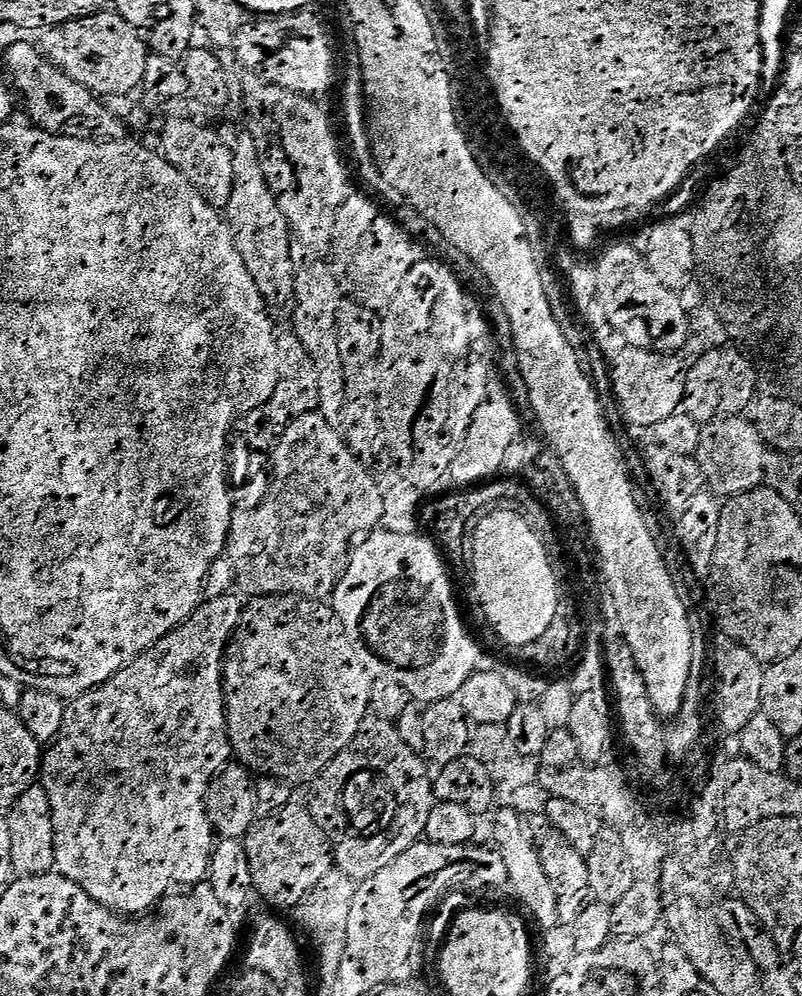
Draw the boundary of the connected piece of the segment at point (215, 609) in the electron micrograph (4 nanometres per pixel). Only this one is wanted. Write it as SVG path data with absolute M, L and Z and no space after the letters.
M235 595L205 599L200 607L194 610L194 614L186 618L186 622L170 630L166 638L162 638L154 647L147 648L137 660L118 670L114 678L110 678L102 686L90 689L86 694L75 697L68 708L63 730L42 756L42 783L48 792L54 818L55 871L82 886L82 890L86 890L86 894L90 894L102 906L129 918L139 917L155 909L165 896L181 886L201 883L212 867L214 833L208 817L208 791L212 781L228 767L234 756L232 739L228 736L228 711L224 708L224 653L232 642L236 627L240 625L246 603L243 595Z

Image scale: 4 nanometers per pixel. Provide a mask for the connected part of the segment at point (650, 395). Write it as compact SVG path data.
M624 346L624 349L616 356L612 364L612 392L624 411L624 416L636 428L655 429L658 422L670 418L670 414L681 411L686 394L686 382L688 381L689 365L680 361L681 357L666 352L651 352L645 348Z

